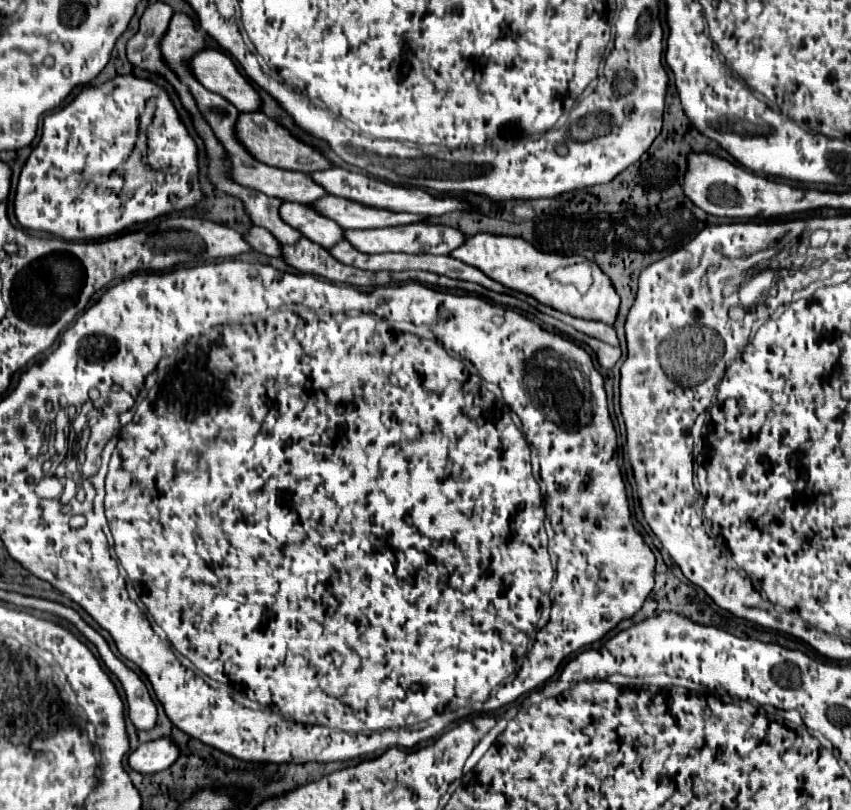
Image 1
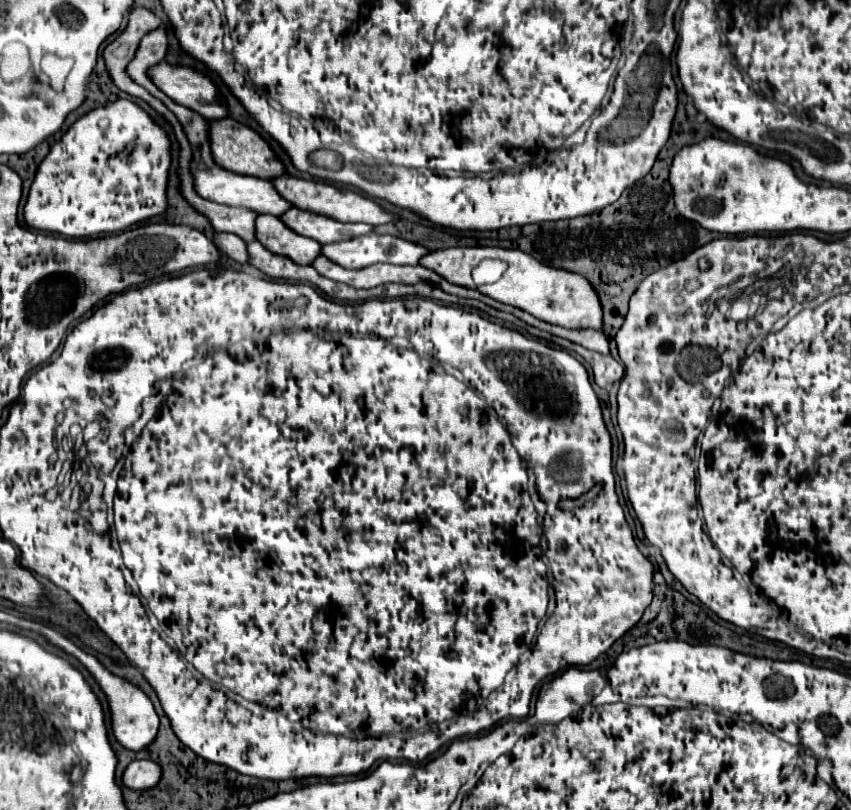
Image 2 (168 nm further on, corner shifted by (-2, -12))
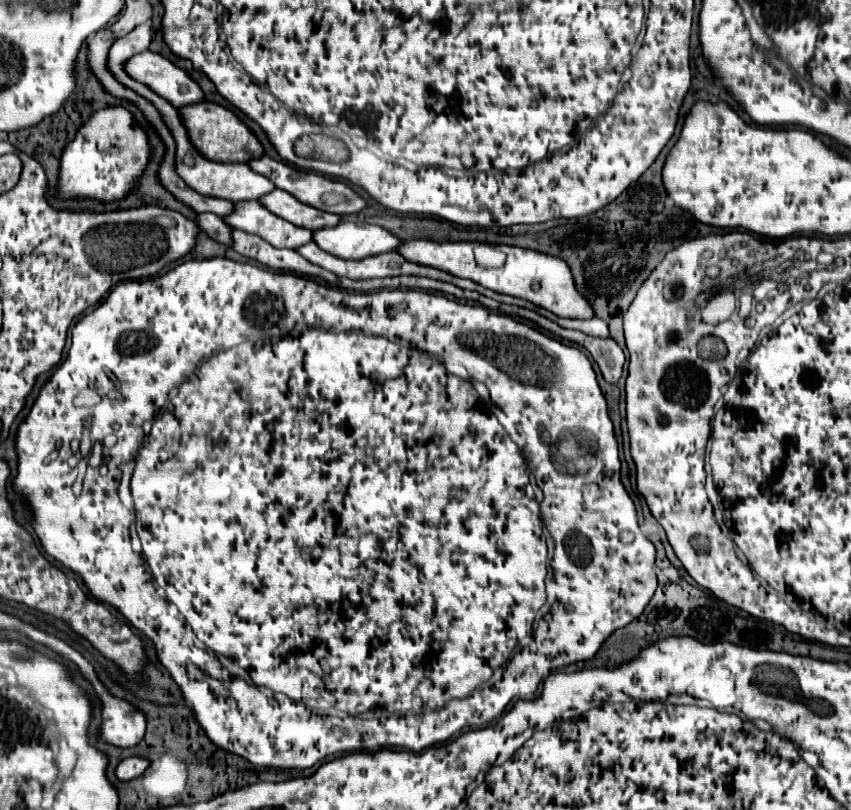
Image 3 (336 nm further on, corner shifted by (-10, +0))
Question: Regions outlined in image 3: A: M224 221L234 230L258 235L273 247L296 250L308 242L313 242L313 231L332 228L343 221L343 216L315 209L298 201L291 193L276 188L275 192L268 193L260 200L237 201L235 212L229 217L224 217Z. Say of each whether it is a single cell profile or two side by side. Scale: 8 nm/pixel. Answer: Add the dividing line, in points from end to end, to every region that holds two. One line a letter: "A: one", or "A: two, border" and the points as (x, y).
A: two, border (260, 200), (266, 208), (280, 217), (308, 228), (312, 232)

